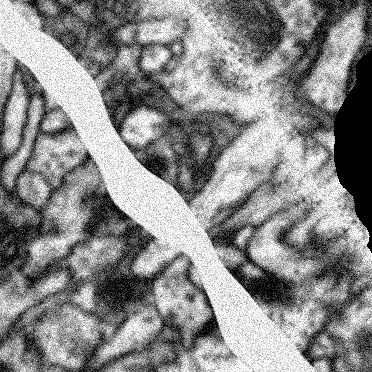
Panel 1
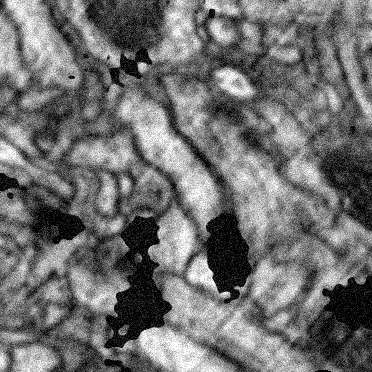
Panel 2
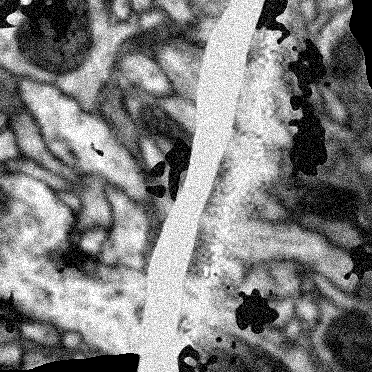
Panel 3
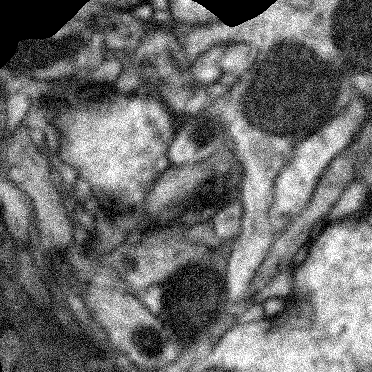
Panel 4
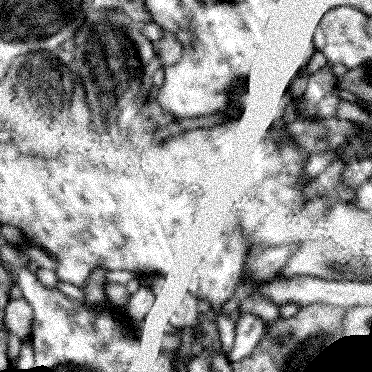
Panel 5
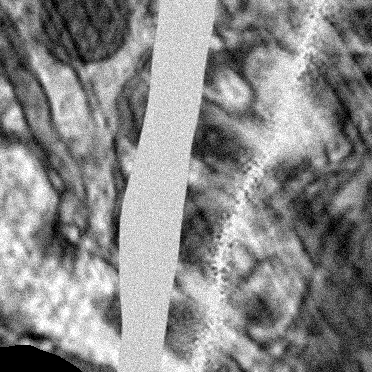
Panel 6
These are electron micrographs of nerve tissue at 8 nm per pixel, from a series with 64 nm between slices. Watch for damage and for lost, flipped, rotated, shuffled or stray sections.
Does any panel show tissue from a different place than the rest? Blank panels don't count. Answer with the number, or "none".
5

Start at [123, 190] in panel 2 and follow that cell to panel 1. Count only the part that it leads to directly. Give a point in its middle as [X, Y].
[240, 241]

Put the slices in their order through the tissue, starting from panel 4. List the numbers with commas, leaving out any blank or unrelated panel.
4, 6, 3, 1, 2

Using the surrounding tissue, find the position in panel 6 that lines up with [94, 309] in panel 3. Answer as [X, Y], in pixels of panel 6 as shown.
[72, 309]

